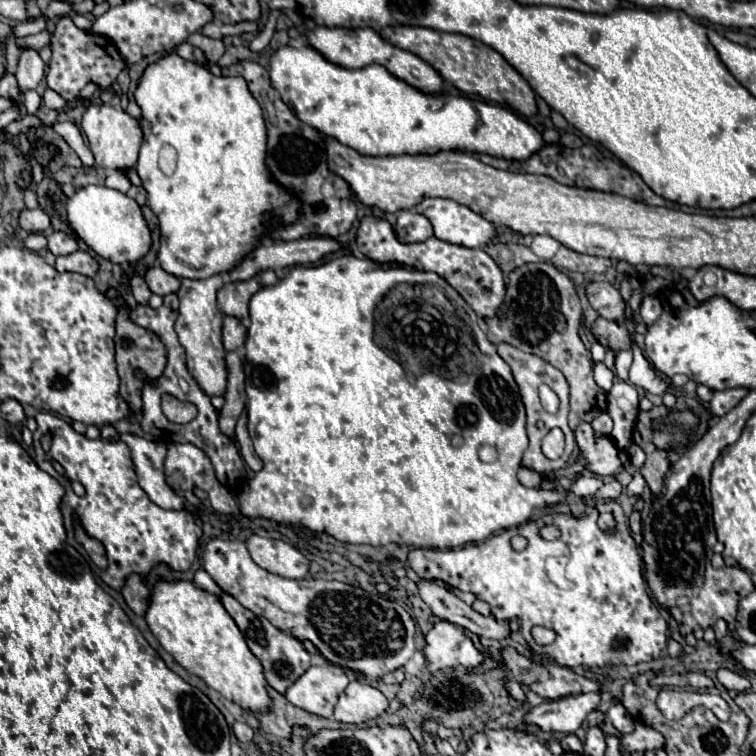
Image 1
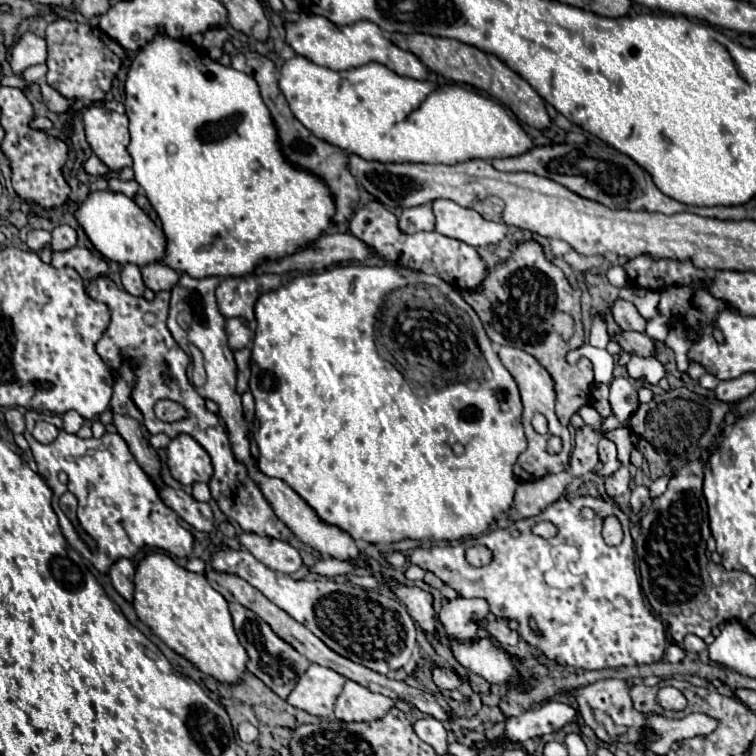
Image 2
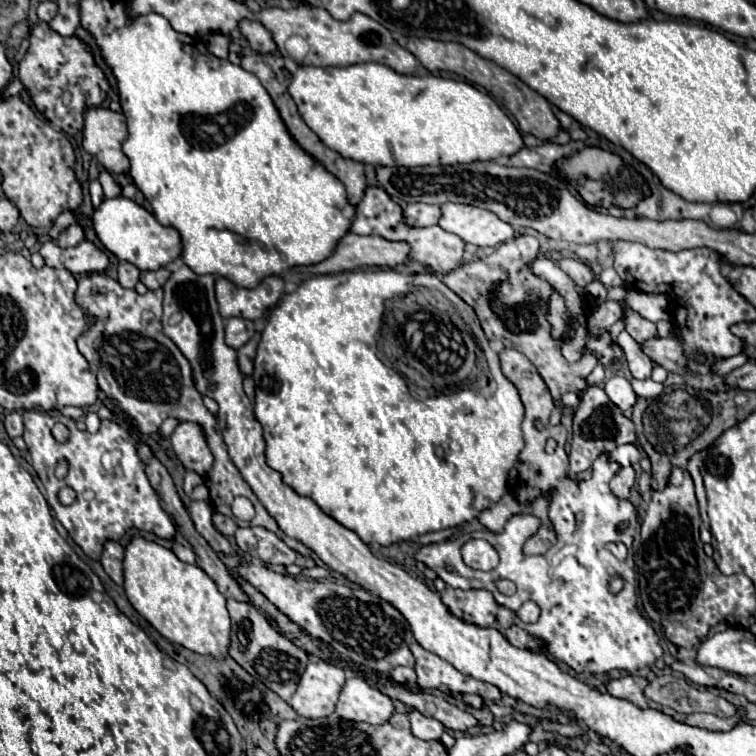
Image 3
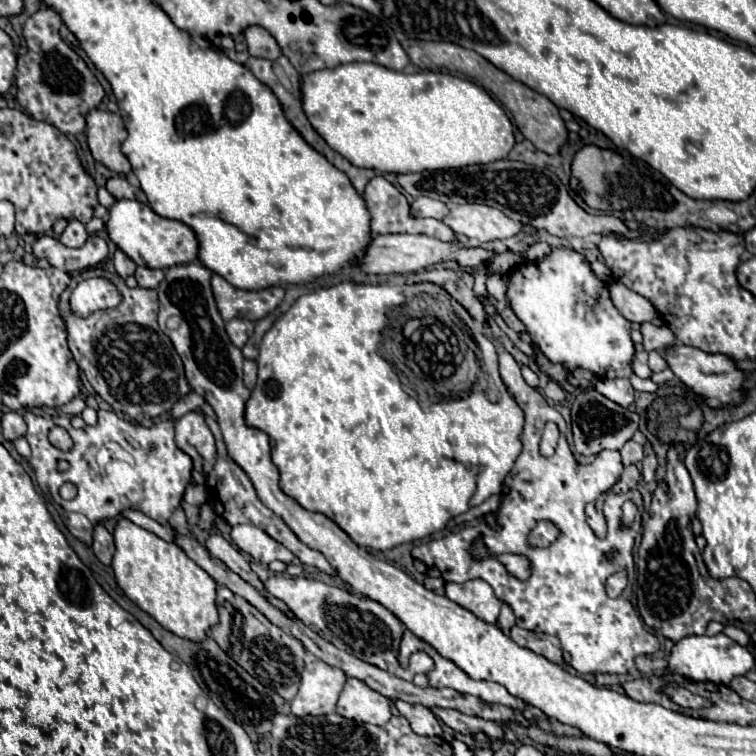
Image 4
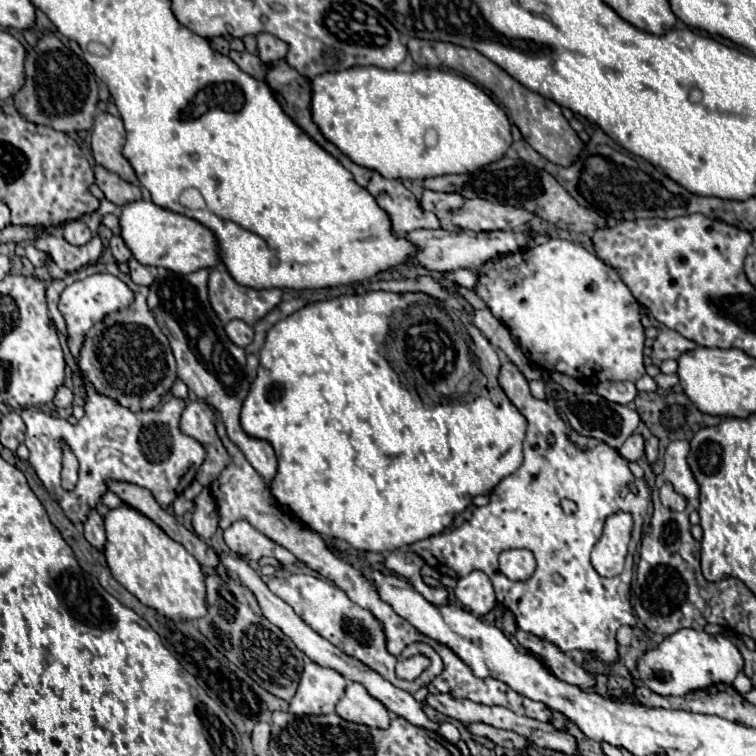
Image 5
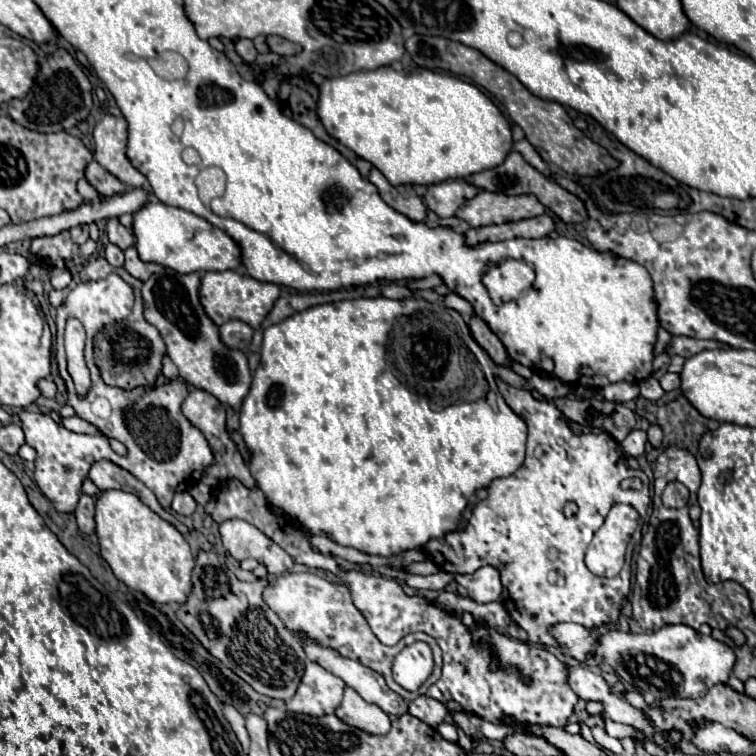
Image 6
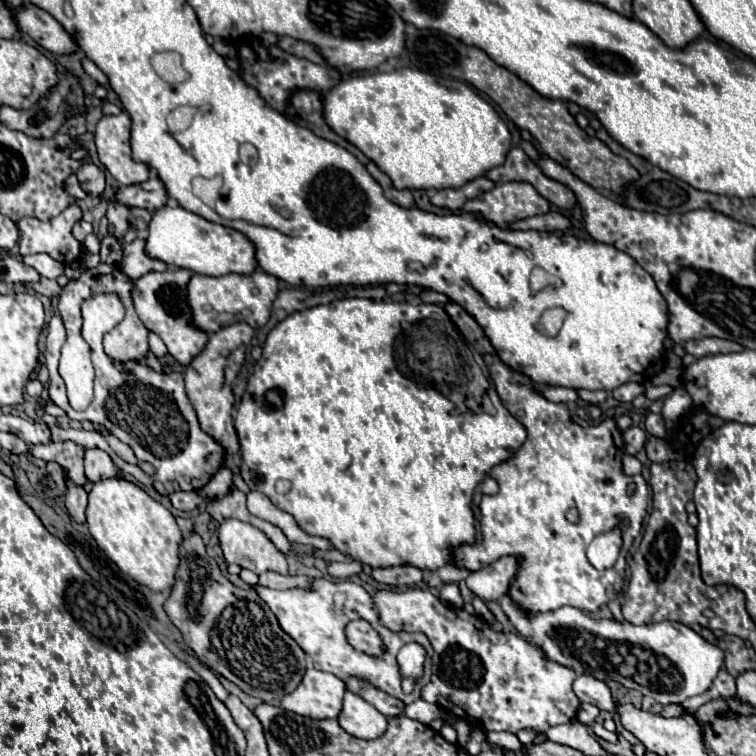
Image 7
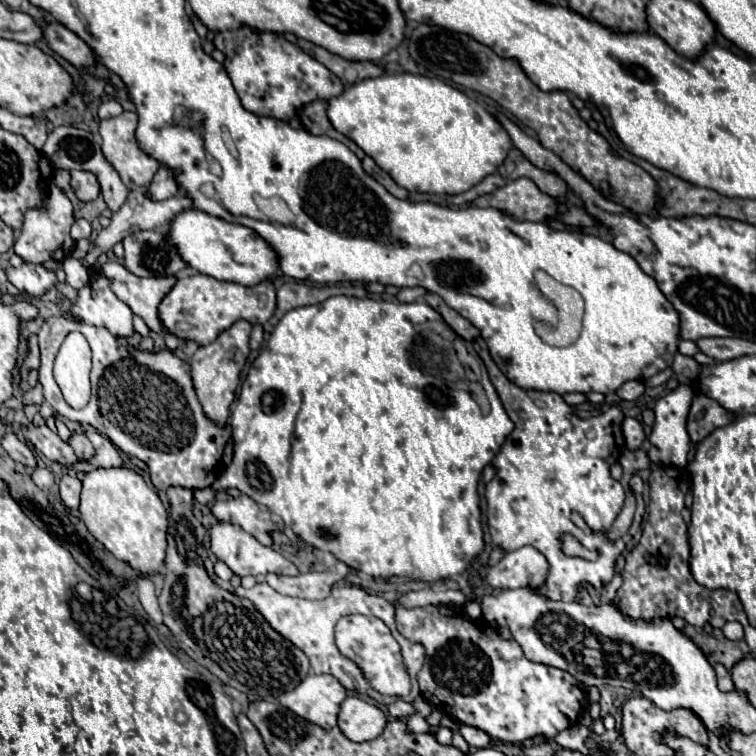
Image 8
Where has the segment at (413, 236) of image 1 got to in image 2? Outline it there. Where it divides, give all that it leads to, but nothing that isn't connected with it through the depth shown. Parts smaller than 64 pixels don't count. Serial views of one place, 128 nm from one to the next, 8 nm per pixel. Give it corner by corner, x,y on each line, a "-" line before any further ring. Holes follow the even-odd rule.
428,204
404,208
400,214
400,230
406,234
414,234
420,230
434,230
434,214

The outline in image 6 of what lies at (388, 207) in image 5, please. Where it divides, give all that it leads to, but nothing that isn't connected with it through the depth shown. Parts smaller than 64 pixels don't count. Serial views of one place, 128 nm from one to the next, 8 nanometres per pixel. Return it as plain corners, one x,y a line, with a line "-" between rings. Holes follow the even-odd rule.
372,168
368,180
378,186
382,200
392,206
394,210
402,212
414,222
422,222
426,218
426,206
420,196
414,192
412,186
392,186
378,168

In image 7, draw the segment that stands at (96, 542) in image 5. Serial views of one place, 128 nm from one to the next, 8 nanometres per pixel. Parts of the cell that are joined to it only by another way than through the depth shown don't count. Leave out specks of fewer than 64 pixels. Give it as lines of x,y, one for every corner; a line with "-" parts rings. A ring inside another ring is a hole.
70,484
66,488
66,496
64,496
64,504
68,508
68,514
76,520
76,522
86,522
86,516
84,516
84,510
88,506
88,494
82,486
76,486
76,484

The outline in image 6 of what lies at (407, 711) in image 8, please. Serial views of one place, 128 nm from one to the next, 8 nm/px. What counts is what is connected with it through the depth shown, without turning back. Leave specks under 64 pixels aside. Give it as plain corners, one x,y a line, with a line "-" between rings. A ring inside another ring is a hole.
312,640
304,642
304,652
308,654
310,660
318,662
322,668
340,676
346,686
354,688
366,702
380,706
386,714
400,716
408,710
408,702
400,694
392,692
380,674
362,666
360,662
344,658
338,652
324,648

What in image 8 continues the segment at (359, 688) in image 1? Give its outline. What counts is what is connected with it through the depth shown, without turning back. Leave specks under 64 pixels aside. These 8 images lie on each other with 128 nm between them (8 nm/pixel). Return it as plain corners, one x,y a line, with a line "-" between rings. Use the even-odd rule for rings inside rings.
348,696
340,704
338,728
352,742
374,740
386,726
386,714
358,696

